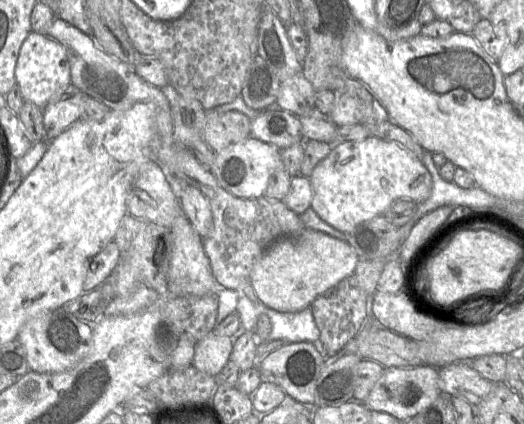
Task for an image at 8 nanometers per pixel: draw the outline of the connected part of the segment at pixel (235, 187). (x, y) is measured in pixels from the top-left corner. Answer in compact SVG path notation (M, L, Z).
M250 136L216 152L209 170L223 189L236 197L250 199L264 196L271 174L280 166L280 150Z

